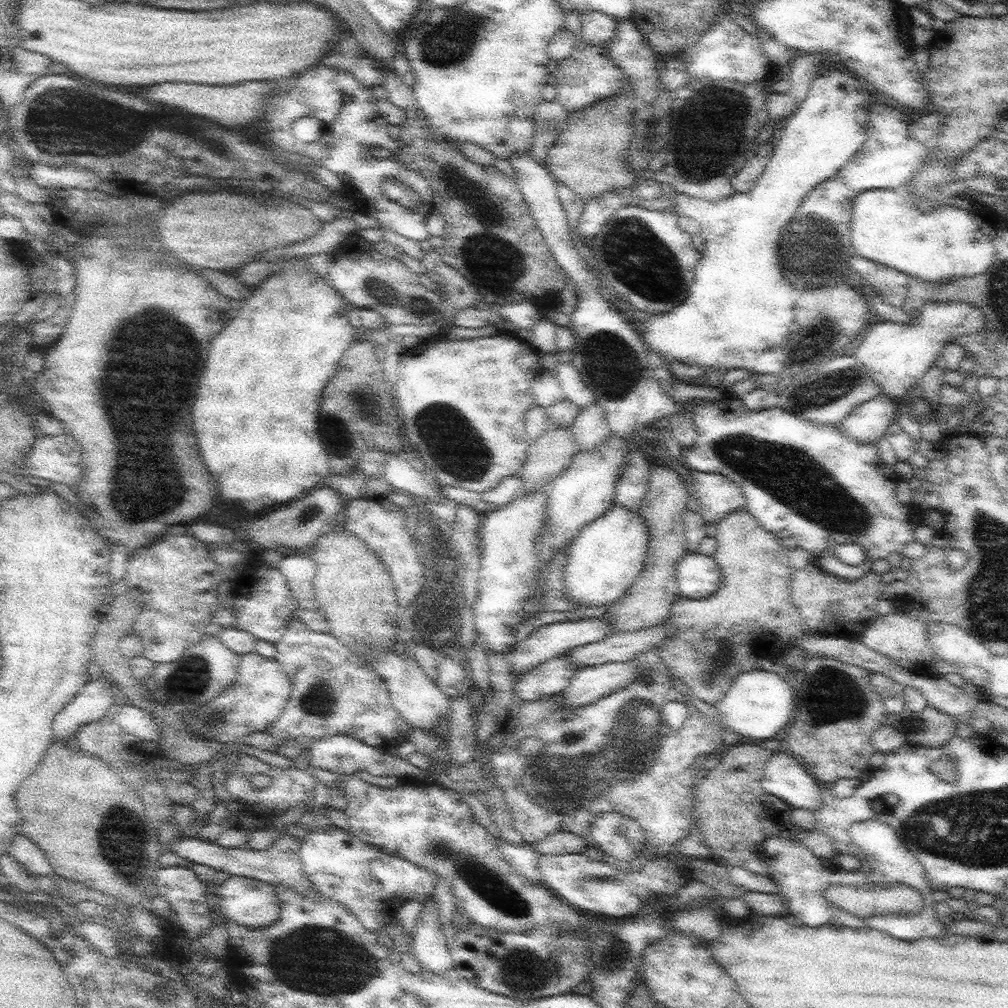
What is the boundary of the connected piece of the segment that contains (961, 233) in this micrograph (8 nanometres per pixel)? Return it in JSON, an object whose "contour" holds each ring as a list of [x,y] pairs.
{"contour":[[[876,188],[862,192],[860,196],[856,196],[853,208],[852,245],[864,258],[933,283],[943,283],[958,277],[973,277],[986,272],[996,260],[996,249],[992,240],[980,231],[970,212],[947,204],[935,207],[918,210],[914,199],[902,191]]]}

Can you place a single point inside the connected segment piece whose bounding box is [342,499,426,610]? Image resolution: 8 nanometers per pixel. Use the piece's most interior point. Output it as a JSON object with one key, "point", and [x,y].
{"point":[382,526]}

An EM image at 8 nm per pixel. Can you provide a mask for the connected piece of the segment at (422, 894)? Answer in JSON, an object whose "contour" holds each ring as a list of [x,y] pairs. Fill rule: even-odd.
{"contour":[[[330,825],[328,829],[312,830],[309,835],[302,838],[299,855],[304,872],[315,886],[316,892],[343,904],[352,914],[357,916],[364,928],[374,932],[388,925],[388,922],[395,920],[395,914],[403,904],[406,904],[407,900],[424,902],[427,898],[431,898],[438,880],[435,872],[428,872],[425,868],[416,866],[409,860],[381,851],[379,848],[360,840],[347,829],[334,825]]]}

